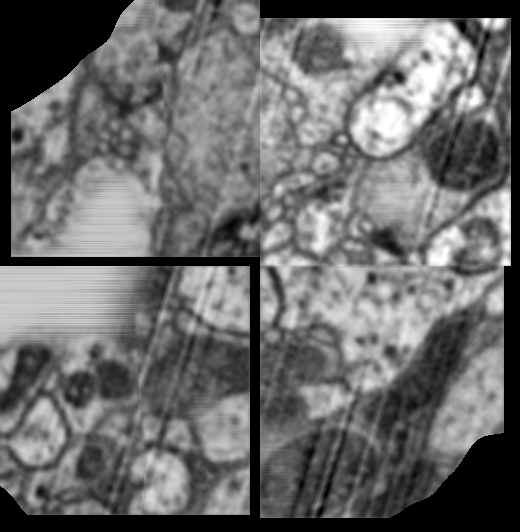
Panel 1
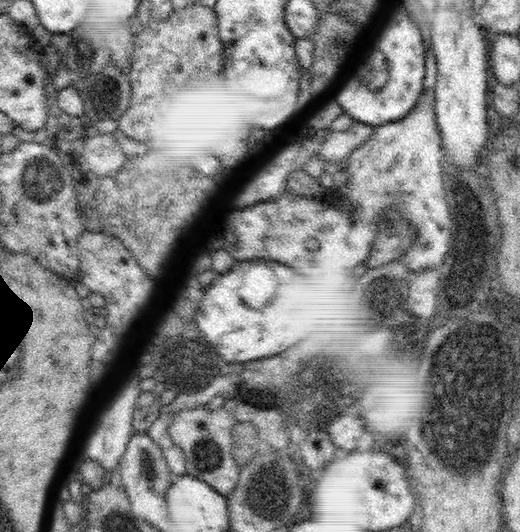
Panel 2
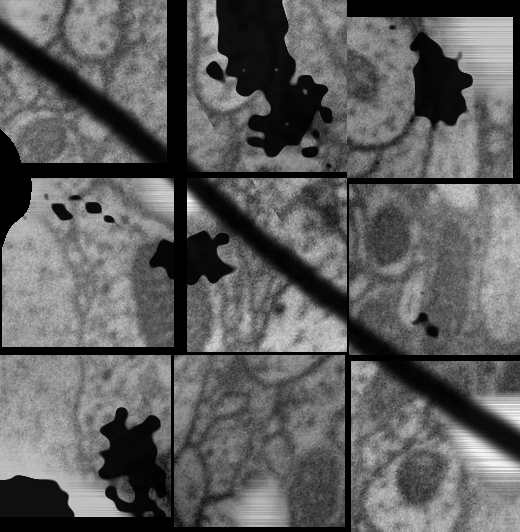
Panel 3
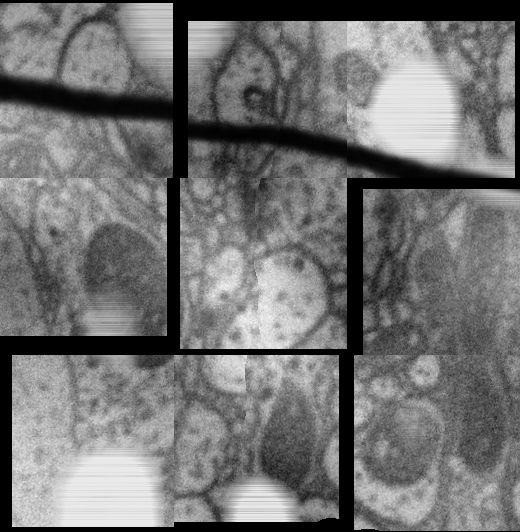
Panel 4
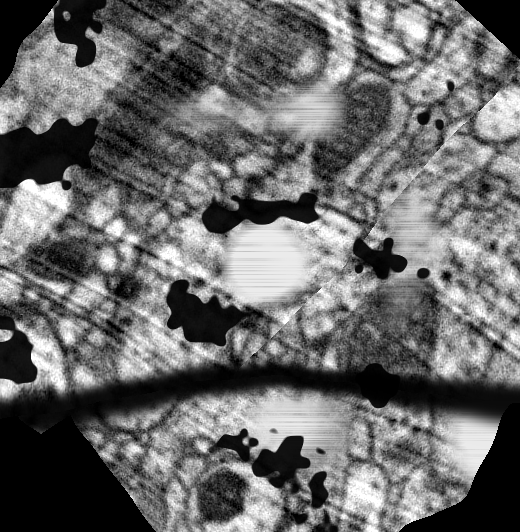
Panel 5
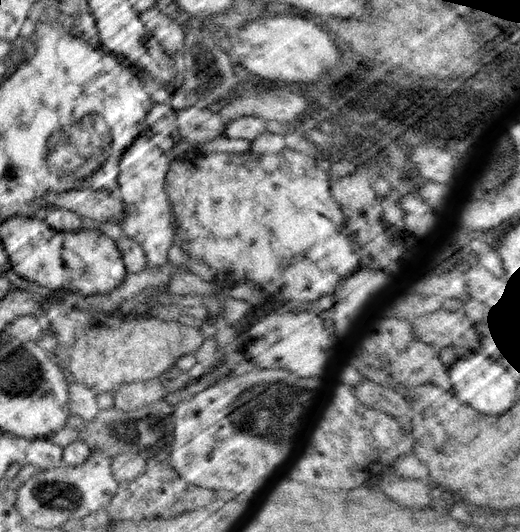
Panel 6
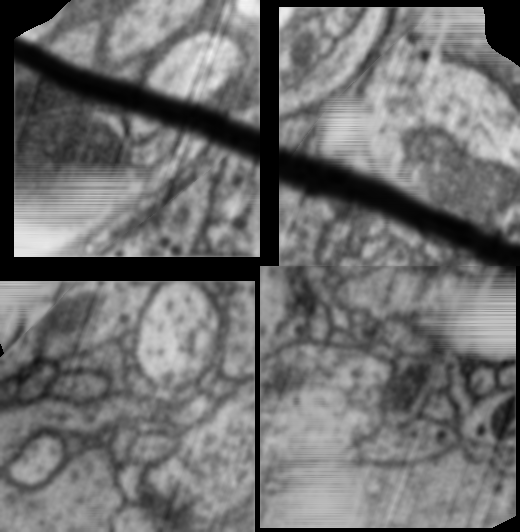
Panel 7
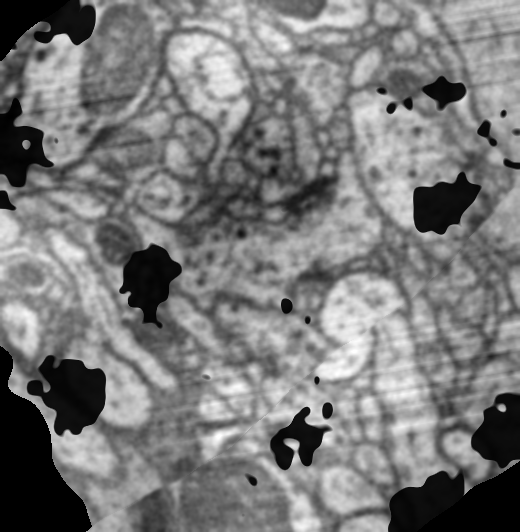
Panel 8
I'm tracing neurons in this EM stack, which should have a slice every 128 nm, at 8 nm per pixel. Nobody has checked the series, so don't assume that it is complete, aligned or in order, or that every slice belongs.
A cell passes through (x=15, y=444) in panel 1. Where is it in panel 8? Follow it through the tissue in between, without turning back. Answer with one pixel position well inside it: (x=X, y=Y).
(x=467, y=451)

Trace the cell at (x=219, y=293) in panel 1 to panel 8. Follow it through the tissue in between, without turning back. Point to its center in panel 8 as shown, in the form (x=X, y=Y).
(x=363, y=312)

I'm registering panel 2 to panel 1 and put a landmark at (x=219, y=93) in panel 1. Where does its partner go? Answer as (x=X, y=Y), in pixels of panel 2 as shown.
(x=156, y=228)

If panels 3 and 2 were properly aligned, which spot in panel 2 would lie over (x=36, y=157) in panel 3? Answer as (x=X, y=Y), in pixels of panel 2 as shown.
(x=36, y=196)

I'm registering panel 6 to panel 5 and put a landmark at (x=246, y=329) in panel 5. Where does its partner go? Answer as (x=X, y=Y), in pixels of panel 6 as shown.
(x=271, y=293)

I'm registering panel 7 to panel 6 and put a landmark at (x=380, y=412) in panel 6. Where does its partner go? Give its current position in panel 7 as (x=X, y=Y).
(x=141, y=461)

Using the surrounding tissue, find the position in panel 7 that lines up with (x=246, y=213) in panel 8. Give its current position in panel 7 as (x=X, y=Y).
(x=326, y=220)

